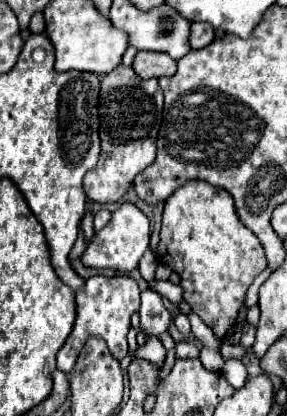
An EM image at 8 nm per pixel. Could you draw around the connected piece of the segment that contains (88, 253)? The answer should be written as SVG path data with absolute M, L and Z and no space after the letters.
M123 202L111 216L109 224L95 232L95 236L91 238L91 242L87 244L85 254L81 256L83 264L89 268L111 268L111 270L119 270L119 272L131 272L139 266L141 256L151 248L151 240L149 240L149 220L147 216L131 202Z

